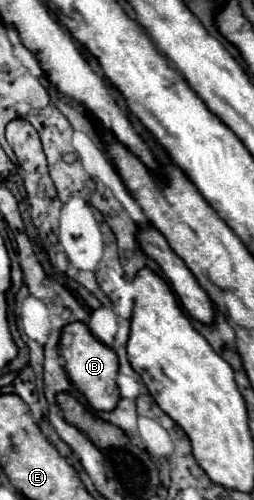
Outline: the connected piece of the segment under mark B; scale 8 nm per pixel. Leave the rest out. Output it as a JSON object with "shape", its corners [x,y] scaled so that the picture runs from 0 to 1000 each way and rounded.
{"shape":[[[276,646],[244,658],[236,710],[260,722],[252,734],[260,734],[276,762],[346,798],[346,806],[378,822],[441,822],[457,814],[465,798],[472,798],[472,786],[465,786],[465,774],[457,774],[457,750],[465,750],[457,706],[425,690],[386,682],[331,646]]]}

